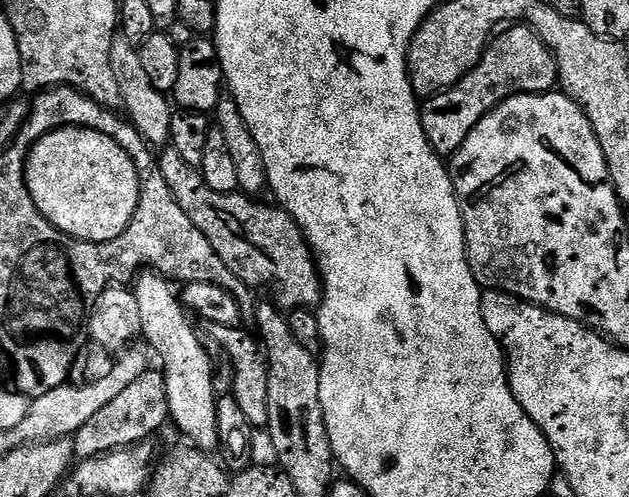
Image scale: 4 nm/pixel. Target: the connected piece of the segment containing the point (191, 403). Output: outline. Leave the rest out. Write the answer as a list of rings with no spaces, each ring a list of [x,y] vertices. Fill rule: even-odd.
[[[148,270],[136,277],[131,291],[139,304],[140,335],[144,343],[157,351],[160,367],[167,382],[167,402],[172,423],[186,436],[192,447],[209,454],[218,447],[216,404],[218,395],[213,389],[213,356],[201,345],[174,285],[163,276]],[[137,284],[137,285],[136,285]],[[189,319],[189,320],[188,320]],[[149,344],[150,345],[149,345]]]

